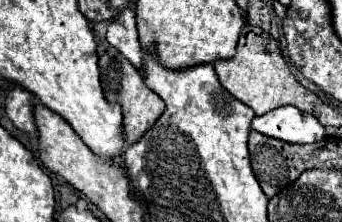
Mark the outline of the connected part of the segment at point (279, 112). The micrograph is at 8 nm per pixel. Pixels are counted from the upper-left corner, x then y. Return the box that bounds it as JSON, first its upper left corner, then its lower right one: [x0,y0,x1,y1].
[252,105,326,145]

